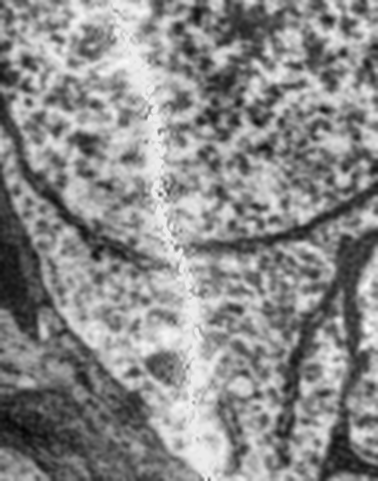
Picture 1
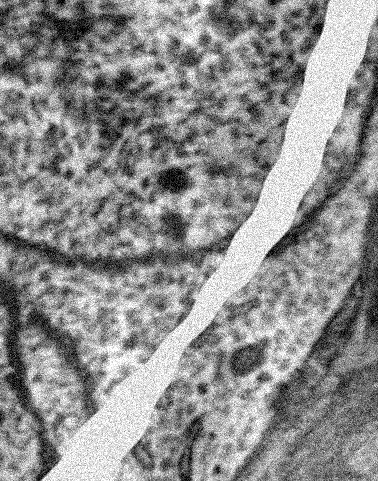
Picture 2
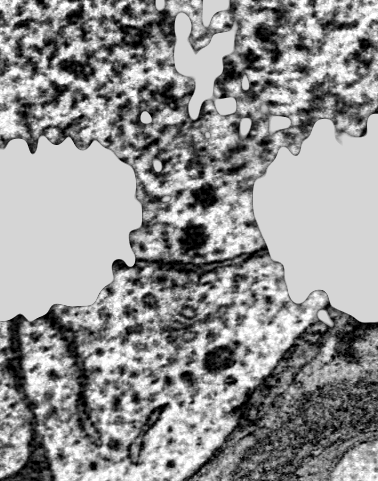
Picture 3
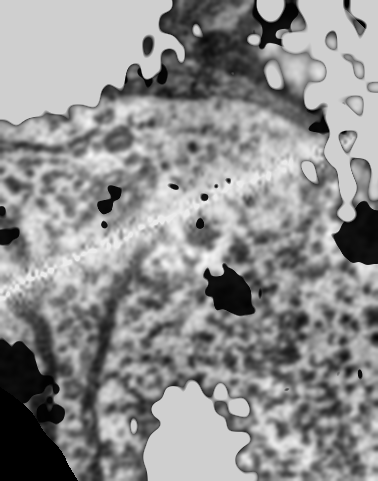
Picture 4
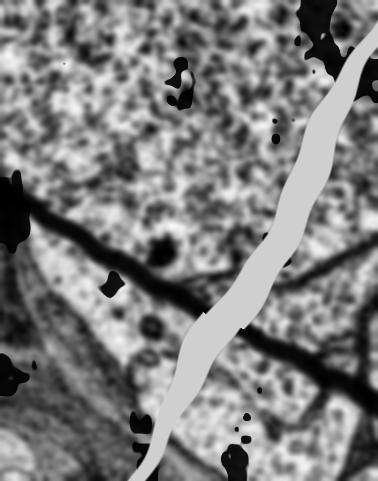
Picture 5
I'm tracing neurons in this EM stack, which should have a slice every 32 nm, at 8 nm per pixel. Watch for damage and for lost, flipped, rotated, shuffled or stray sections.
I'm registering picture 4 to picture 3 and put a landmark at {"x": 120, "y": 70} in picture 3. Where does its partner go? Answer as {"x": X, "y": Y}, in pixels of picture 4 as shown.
{"x": 274, "y": 403}

